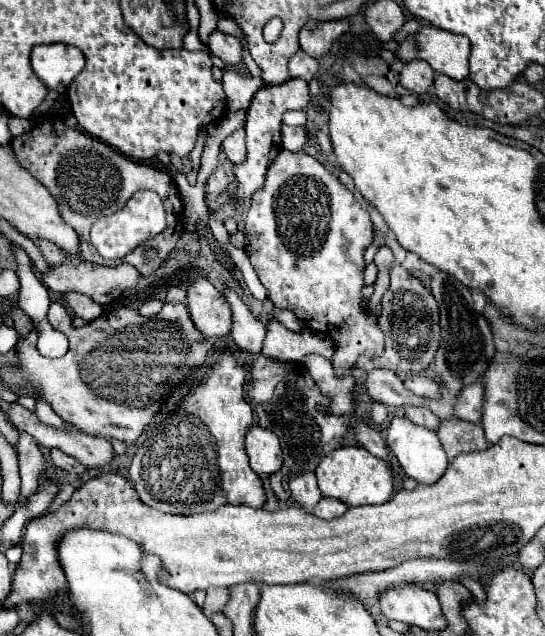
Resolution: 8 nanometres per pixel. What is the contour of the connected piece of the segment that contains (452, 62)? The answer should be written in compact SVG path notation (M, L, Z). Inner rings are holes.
M425 24L417 34L401 42L397 56L403 62L425 60L435 72L453 80L469 76L469 38Z

